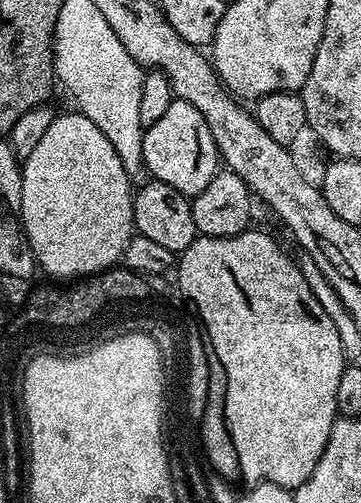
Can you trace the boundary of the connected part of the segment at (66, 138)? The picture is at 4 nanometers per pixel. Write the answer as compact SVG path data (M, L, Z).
M79 113L73 115L57 114L50 121L50 129L42 133L38 145L34 145L34 153L30 157L22 160L22 209L20 210L20 221L24 224L24 238L28 240L28 245L32 249L32 254L36 256L39 270L45 271L48 275L53 275L56 279L68 279L64 281L76 281L81 277L98 275L102 271L107 271L109 267L115 267L121 262L124 251L128 247L128 242L134 235L134 224L132 221L132 201L134 198L134 187L131 187L130 176L122 165L122 157L114 153L114 145L106 141L106 133L90 121L90 117Z

